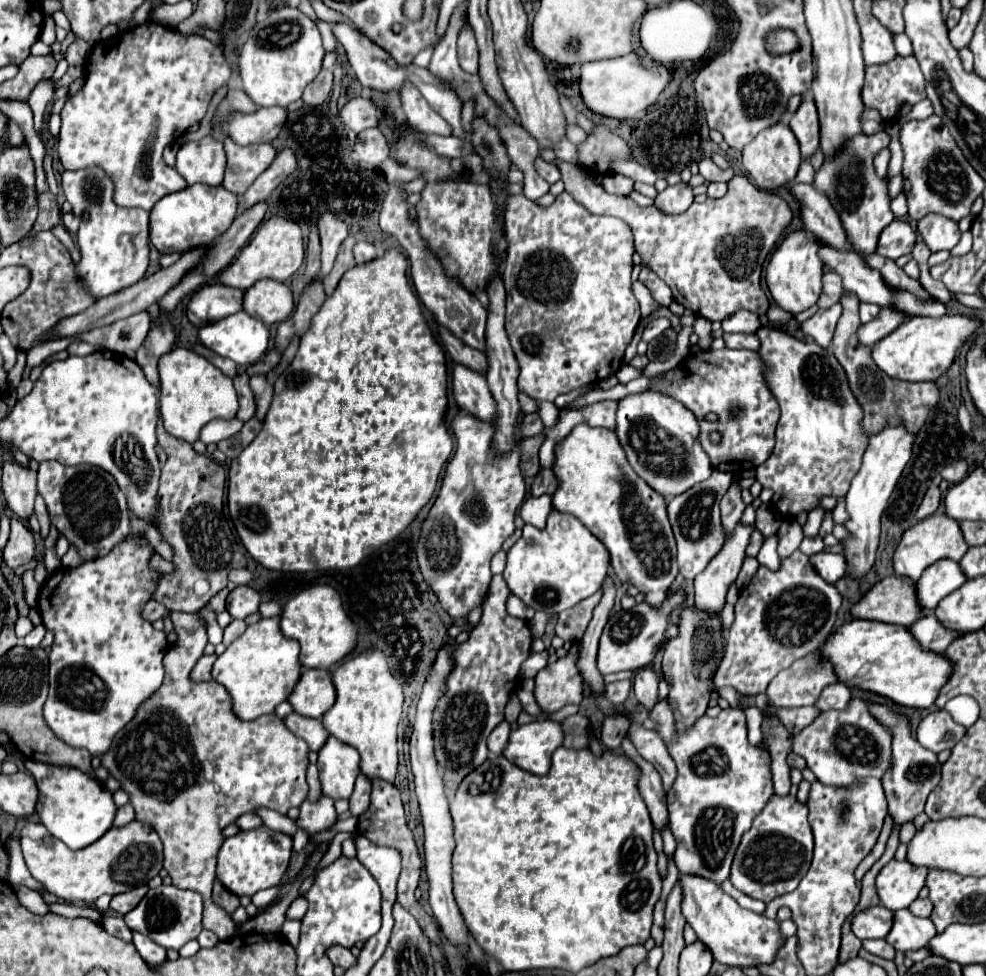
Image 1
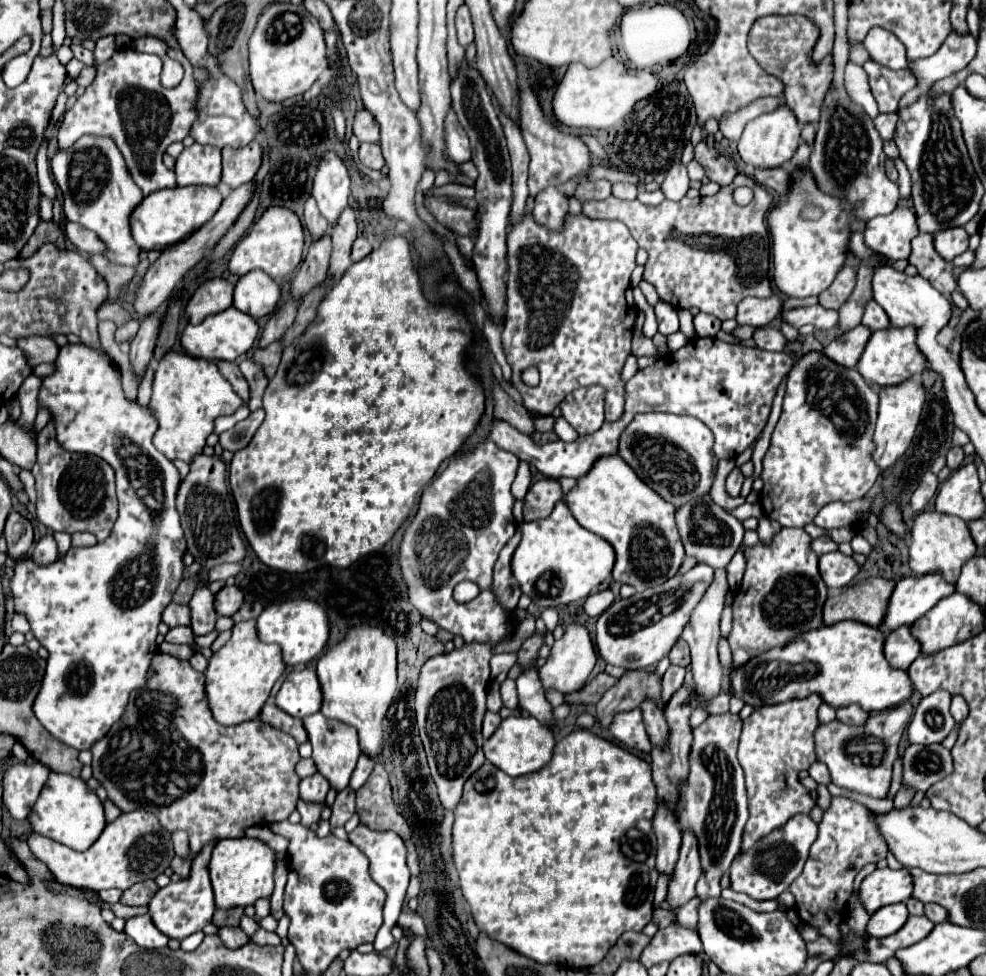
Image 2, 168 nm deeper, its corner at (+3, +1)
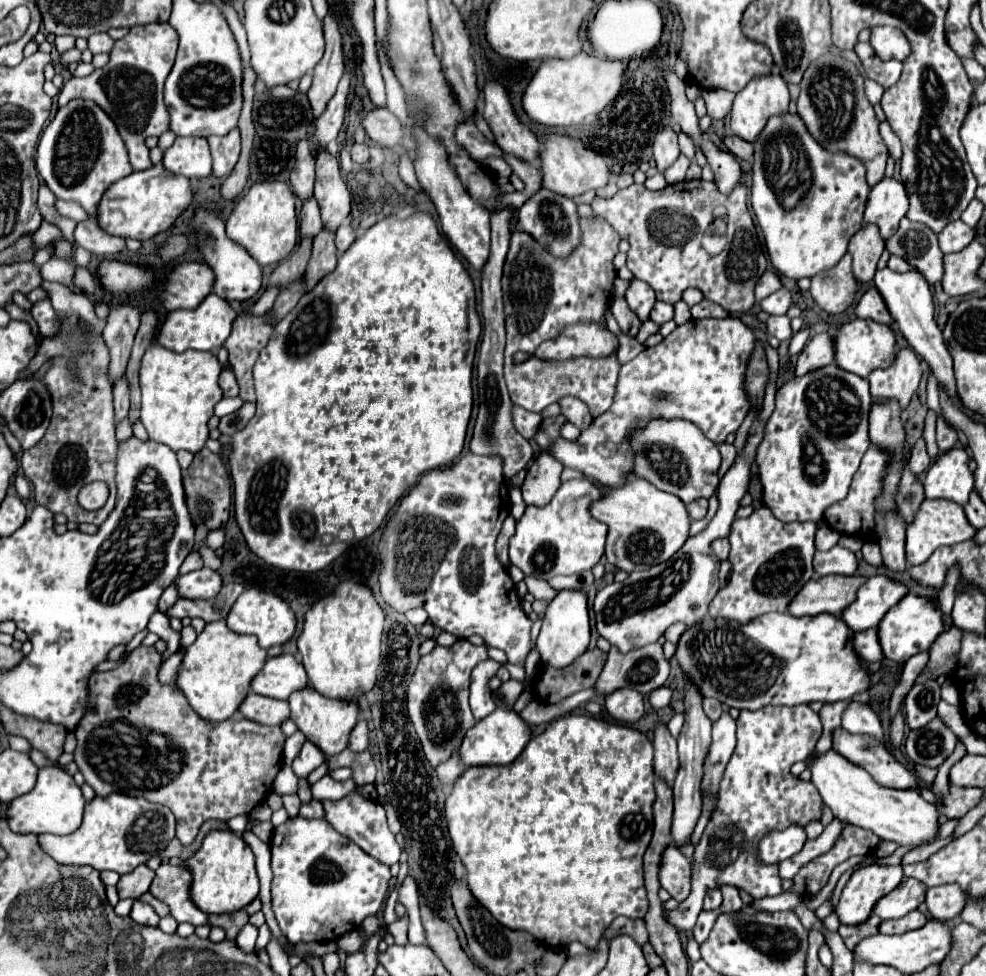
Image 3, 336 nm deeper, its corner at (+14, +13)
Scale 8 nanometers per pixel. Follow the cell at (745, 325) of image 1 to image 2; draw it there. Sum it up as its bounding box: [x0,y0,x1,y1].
[737,294,783,328]

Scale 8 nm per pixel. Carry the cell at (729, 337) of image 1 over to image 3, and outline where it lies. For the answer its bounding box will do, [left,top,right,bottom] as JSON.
[766,316,792,340]

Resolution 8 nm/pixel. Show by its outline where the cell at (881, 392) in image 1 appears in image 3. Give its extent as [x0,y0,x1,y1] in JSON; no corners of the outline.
[848,226,884,284]

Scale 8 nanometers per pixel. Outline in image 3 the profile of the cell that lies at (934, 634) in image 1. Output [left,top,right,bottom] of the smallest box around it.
[854,628,884,662]

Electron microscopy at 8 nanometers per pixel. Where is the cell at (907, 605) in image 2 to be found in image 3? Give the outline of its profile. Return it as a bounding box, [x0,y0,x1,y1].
[840,574,908,632]

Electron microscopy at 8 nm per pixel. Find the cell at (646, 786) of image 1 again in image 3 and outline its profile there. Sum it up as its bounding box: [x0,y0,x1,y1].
[658,844,692,902]

